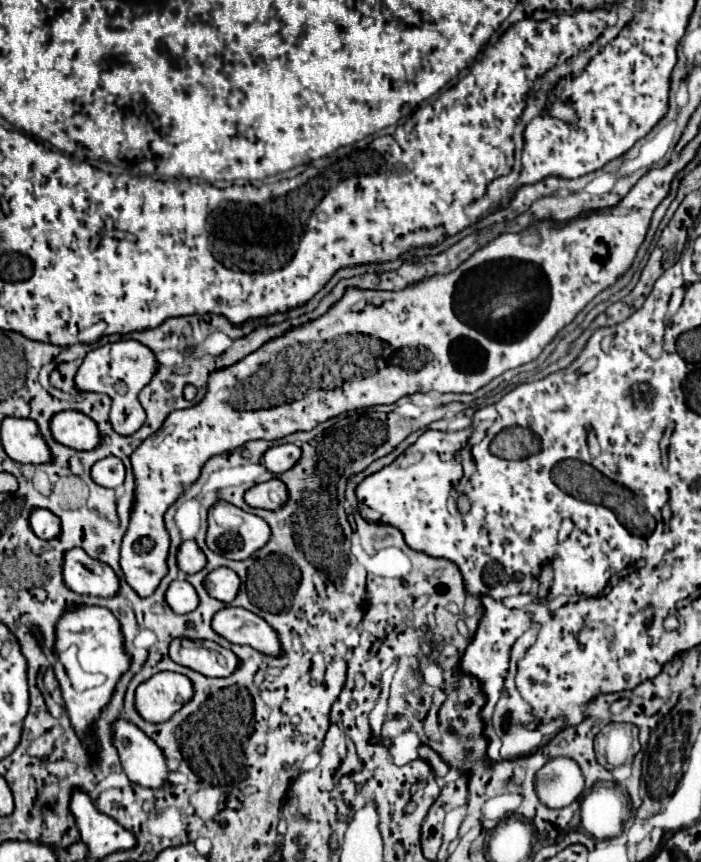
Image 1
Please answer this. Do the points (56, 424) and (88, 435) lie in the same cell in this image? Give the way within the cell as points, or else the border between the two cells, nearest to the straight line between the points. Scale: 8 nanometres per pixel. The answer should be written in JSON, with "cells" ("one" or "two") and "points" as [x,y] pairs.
{"cells":"one","points":[[73,425]]}

